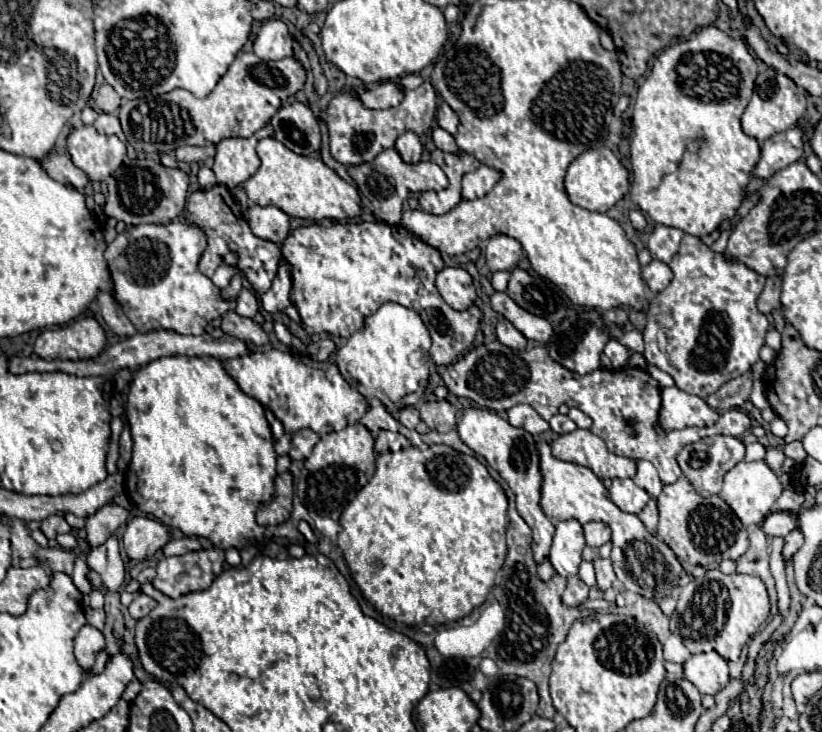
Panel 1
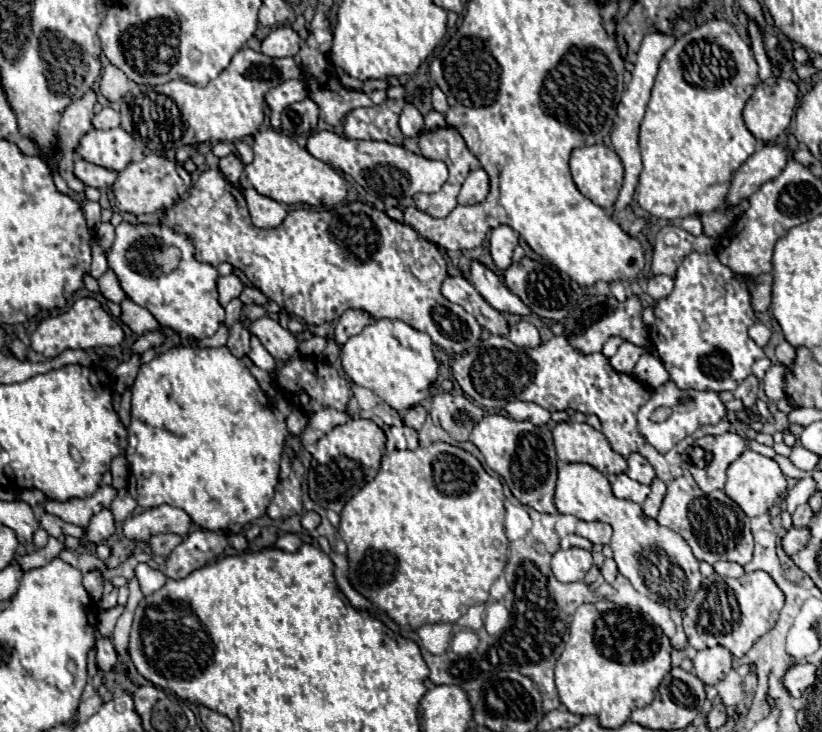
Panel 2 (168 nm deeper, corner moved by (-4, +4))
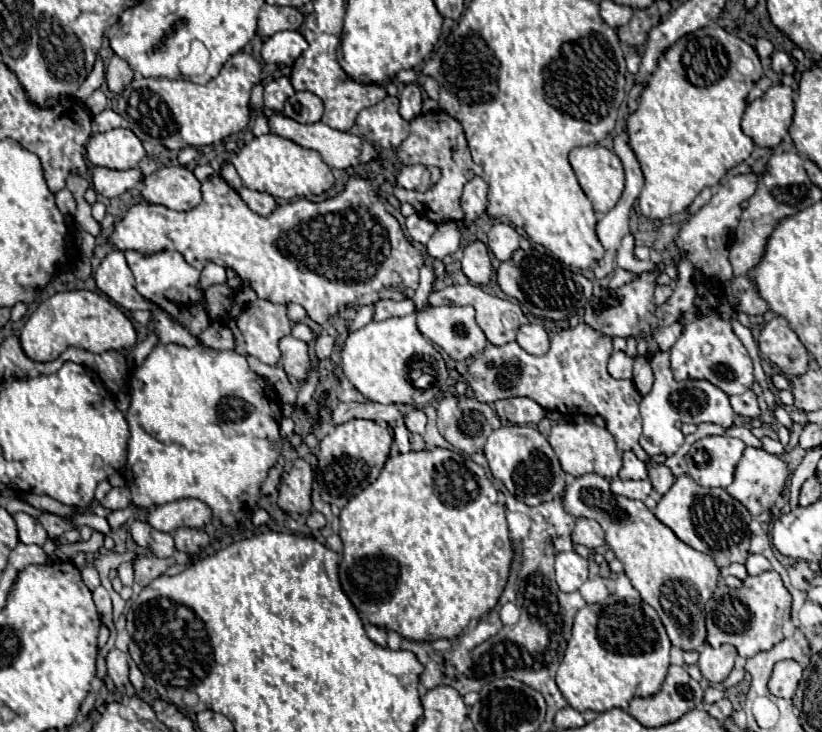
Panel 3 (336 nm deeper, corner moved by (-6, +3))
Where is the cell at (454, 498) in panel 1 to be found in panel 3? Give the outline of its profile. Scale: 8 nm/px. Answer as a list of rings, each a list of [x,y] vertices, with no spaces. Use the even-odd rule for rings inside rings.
[[[405,425],[397,426],[393,430],[393,444],[388,461],[386,461],[386,465],[384,465],[380,477],[378,477],[372,485],[368,485],[362,493],[358,493],[356,497],[352,497],[352,499],[348,501],[348,505],[342,509],[342,513],[340,513],[340,539],[342,539],[342,543],[344,543],[344,553],[342,553],[342,563],[340,563],[340,583],[342,583],[342,589],[344,589],[344,593],[348,595],[348,599],[354,603],[354,607],[362,613],[362,617],[364,617],[366,621],[374,623],[374,625],[392,629],[392,631],[396,631],[398,635],[402,635],[402,637],[406,637],[406,639],[414,639],[414,641],[434,641],[434,639],[440,639],[440,637],[444,637],[444,639],[454,639],[454,637],[458,637],[458,635],[466,629],[466,625],[470,623],[470,619],[482,619],[484,615],[488,615],[488,611],[498,603],[498,597],[500,597],[500,593],[502,593],[502,589],[504,589],[504,585],[506,585],[506,579],[508,579],[508,573],[510,573],[510,563],[512,563],[512,557],[514,557],[514,549],[512,549],[510,539],[508,539],[508,523],[506,523],[506,517],[504,517],[504,515],[506,515],[506,507],[504,507],[502,503],[498,503],[498,491],[494,489],[492,481],[486,477],[484,469],[482,469],[478,463],[474,463],[474,461],[472,461],[468,455],[464,455],[464,453],[450,451],[450,449],[440,449],[440,447],[438,447],[438,449],[428,451],[428,449],[425,448],[425,442],[421,435],[411,433]]]

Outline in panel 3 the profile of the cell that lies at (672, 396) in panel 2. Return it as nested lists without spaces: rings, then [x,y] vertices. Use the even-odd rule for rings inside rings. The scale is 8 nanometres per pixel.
[[[660,351],[648,357],[654,369],[654,387],[648,395],[644,395],[640,403],[640,415],[642,415],[642,425],[644,425],[640,445],[650,457],[660,455],[660,453],[670,457],[680,449],[680,445],[684,443],[684,435],[678,423],[698,425],[698,423],[710,421],[710,423],[718,423],[724,427],[734,425],[734,411],[728,403],[728,395],[708,381],[682,381],[682,383],[674,381],[668,357],[670,357],[668,351]]]

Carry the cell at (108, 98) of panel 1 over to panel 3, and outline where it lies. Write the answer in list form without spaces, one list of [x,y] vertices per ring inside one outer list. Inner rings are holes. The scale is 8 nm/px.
[[[120,57],[110,59],[110,63],[106,67],[106,83],[112,93],[120,93],[122,89],[126,89],[126,85],[130,85],[132,77],[134,77],[134,73]]]

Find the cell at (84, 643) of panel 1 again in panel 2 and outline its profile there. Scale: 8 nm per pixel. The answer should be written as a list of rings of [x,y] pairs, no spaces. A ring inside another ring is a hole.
[[[98,638],[98,640],[96,640],[96,650],[98,650],[98,668],[100,668],[104,674],[110,672],[110,670],[116,666],[116,662],[118,662],[116,650],[114,650],[112,642],[110,642],[110,640],[104,640],[104,638]]]

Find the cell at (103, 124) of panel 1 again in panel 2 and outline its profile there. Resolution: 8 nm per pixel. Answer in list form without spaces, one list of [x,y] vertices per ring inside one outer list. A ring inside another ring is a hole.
[[[102,110],[100,114],[94,116],[94,126],[96,128],[116,128],[120,126],[120,114],[116,110]]]

